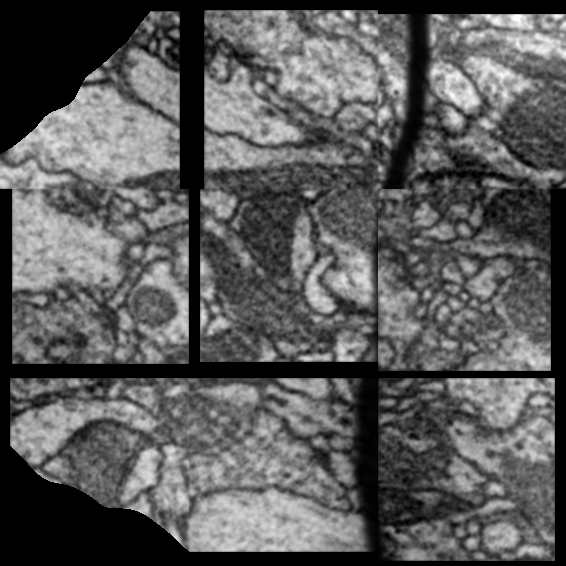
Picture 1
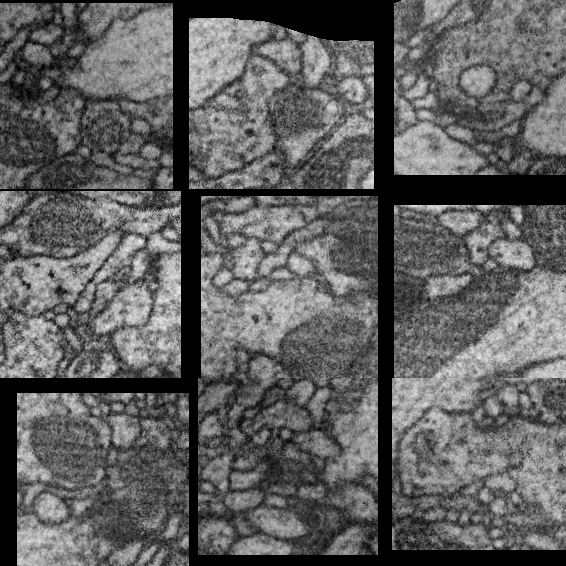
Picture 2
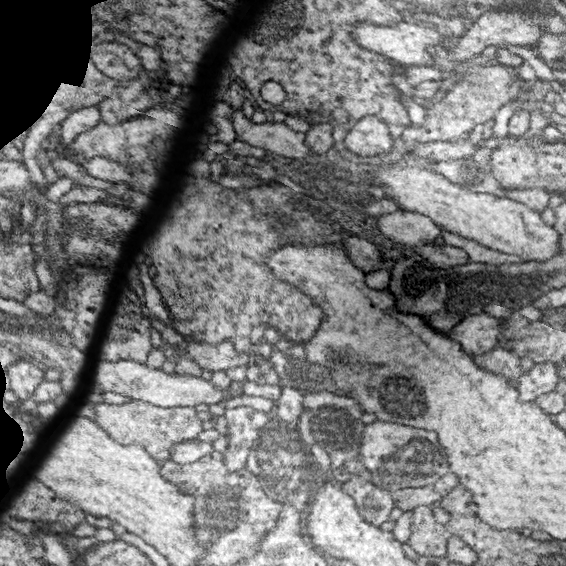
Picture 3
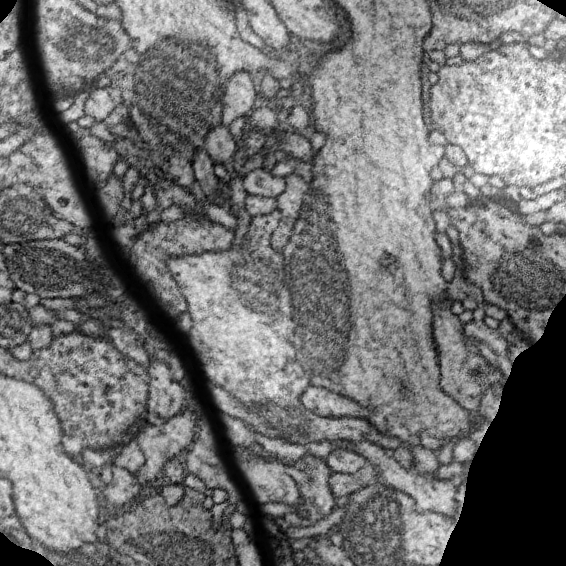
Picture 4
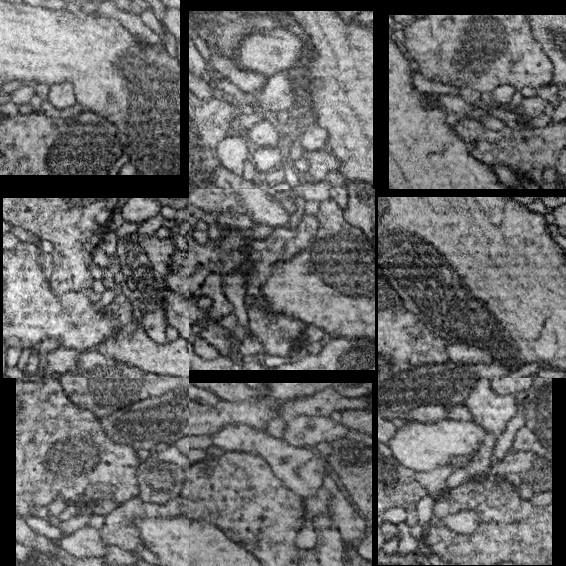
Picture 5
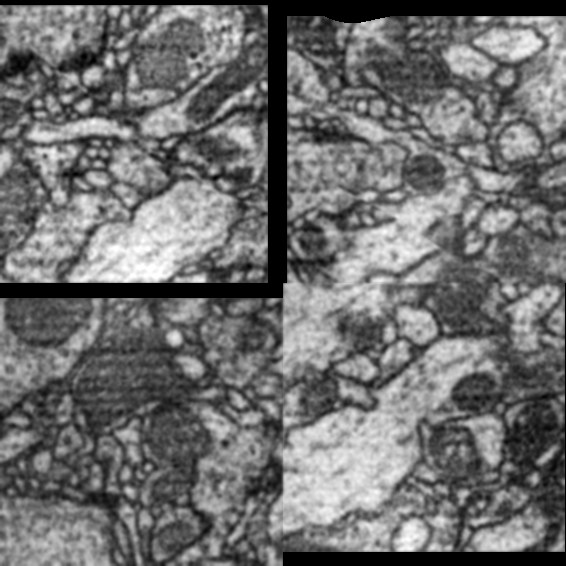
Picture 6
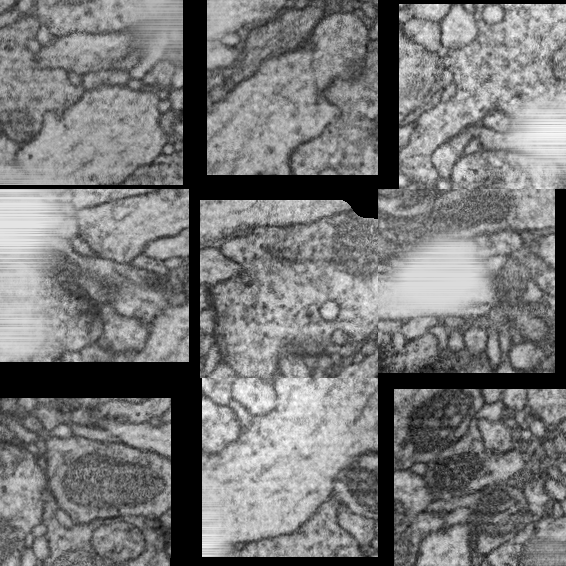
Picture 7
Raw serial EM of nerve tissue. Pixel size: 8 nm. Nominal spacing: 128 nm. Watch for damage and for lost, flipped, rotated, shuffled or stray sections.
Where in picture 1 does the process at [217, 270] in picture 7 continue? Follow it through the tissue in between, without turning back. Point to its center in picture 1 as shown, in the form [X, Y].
[447, 82]

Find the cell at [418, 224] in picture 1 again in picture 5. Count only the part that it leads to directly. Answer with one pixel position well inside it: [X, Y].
[232, 151]

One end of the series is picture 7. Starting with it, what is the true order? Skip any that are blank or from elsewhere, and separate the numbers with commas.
7, 3, 6, 1, 2, 5, 4

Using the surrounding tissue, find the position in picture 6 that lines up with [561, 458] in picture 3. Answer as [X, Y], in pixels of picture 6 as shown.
[324, 443]

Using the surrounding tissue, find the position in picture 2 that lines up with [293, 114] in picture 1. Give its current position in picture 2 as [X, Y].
[446, 396]

